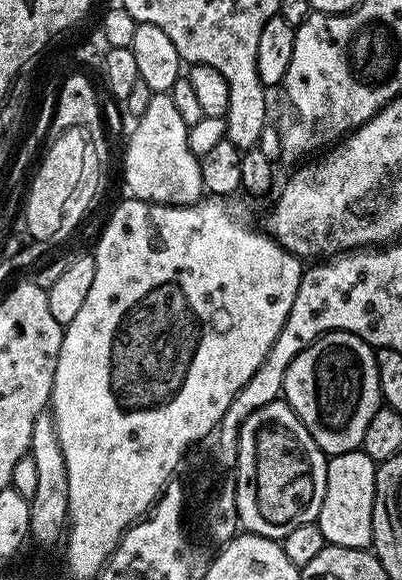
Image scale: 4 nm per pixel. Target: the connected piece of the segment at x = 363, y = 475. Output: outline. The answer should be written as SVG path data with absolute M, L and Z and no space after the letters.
M361 449L328 458L325 501L319 510L317 522L330 546L360 549L371 547L376 470L376 460L370 459Z

